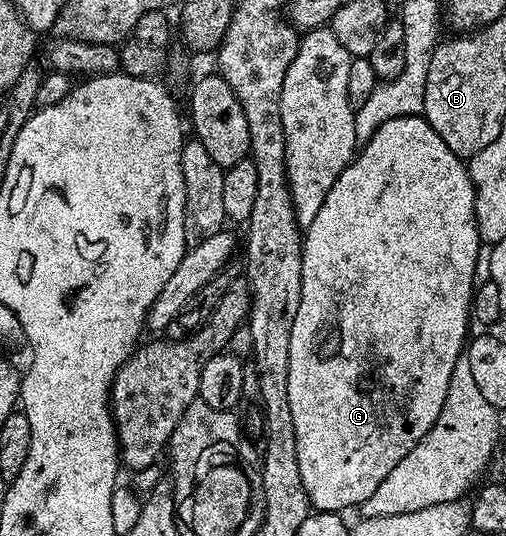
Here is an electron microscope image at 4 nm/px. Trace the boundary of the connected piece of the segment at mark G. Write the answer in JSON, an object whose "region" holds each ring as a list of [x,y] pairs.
{"region":[[[402,115],[400,118],[386,120],[368,142],[359,147],[358,153],[352,159],[350,165],[344,169],[342,176],[334,180],[334,188],[326,192],[326,200],[322,200],[322,208],[318,208],[318,216],[303,231],[304,255],[302,256],[302,300],[298,304],[298,316],[294,316],[294,328],[290,328],[290,392],[288,393],[288,407],[290,416],[294,416],[294,440],[298,440],[298,473],[302,476],[302,488],[306,488],[306,496],[309,503],[320,512],[345,512],[351,508],[360,507],[370,495],[378,492],[378,484],[390,476],[390,472],[430,432],[430,428],[438,420],[438,412],[442,412],[442,404],[446,404],[446,392],[450,388],[450,376],[454,376],[454,364],[465,353],[466,343],[469,341],[468,326],[470,327],[470,315],[472,312],[472,291],[474,289],[474,264],[478,264],[478,256],[482,253],[480,233],[476,227],[476,213],[474,212],[474,184],[468,175],[467,165],[456,155],[446,148],[446,140],[434,132],[434,128],[423,116]]]}

